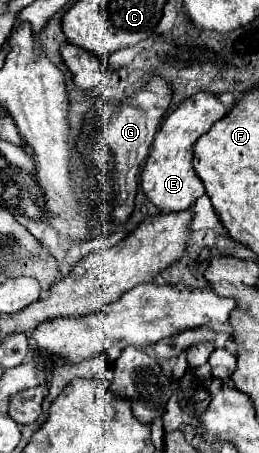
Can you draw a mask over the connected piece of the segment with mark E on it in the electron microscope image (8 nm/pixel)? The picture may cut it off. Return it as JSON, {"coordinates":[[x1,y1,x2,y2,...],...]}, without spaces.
{"coordinates":[[199,92,189,100,181,102,175,112,171,112,155,134,149,156,139,174,141,192,147,196,151,204,155,204,163,212,183,212,187,210,199,196,205,194,203,182,193,170,193,144,199,136,209,132,209,128,227,114,227,106,223,106,213,94]]}

